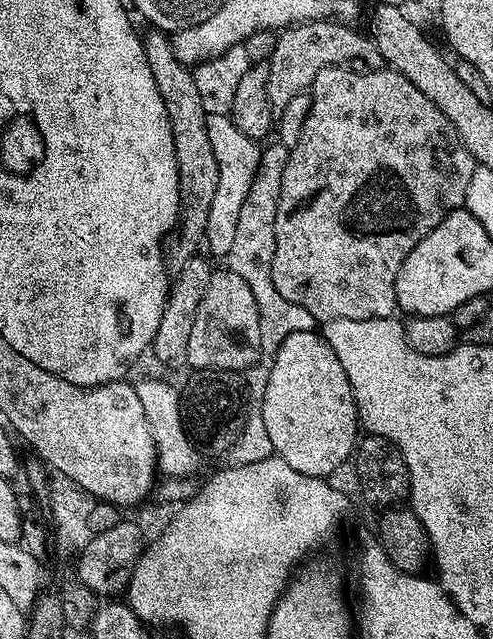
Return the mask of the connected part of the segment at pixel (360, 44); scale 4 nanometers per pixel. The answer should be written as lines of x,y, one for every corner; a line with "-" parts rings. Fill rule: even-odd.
311,21
283,30
276,38
276,46
268,61
268,94
273,110
282,110
286,103
290,103
290,99
294,99
294,95
309,92
318,71
322,71
328,65
344,67
349,63
356,63
352,61
364,61
365,70
385,68
384,56
372,44
371,36
361,33
356,27
343,21

